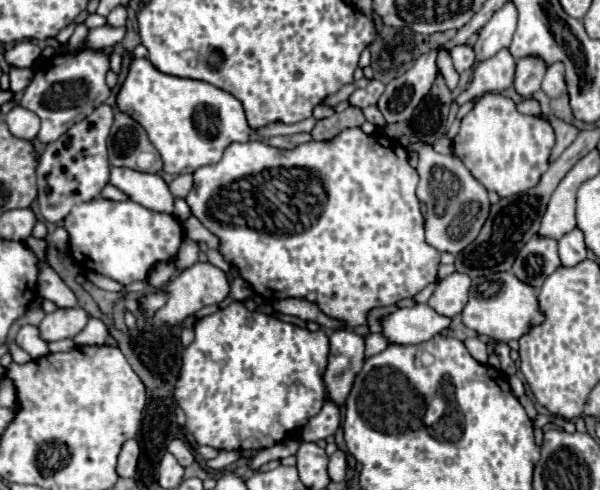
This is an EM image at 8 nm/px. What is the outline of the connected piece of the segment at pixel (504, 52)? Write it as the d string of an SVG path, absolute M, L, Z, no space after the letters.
M500 49L494 57L484 59L474 69L472 83L454 99L456 105L464 105L482 93L500 93L508 89L514 81L516 59L510 49Z

